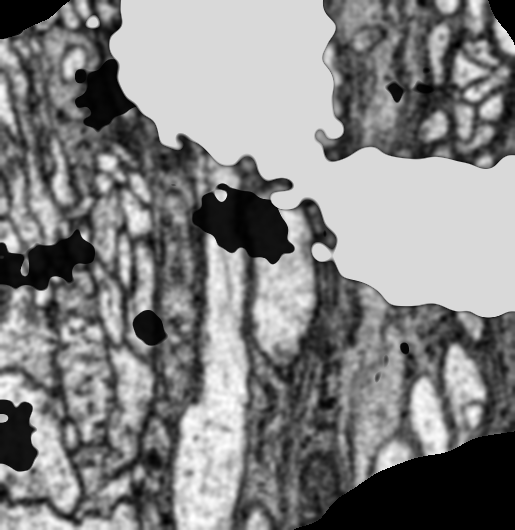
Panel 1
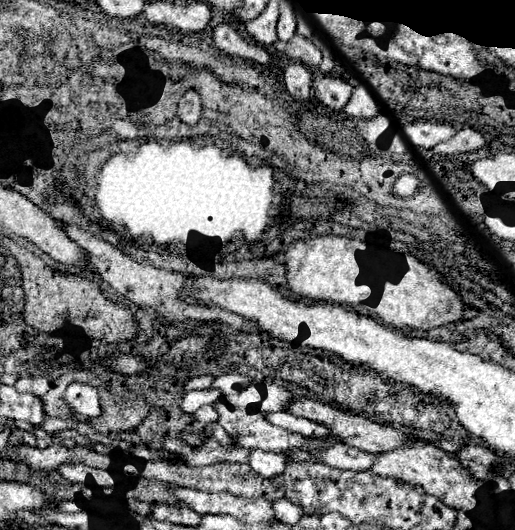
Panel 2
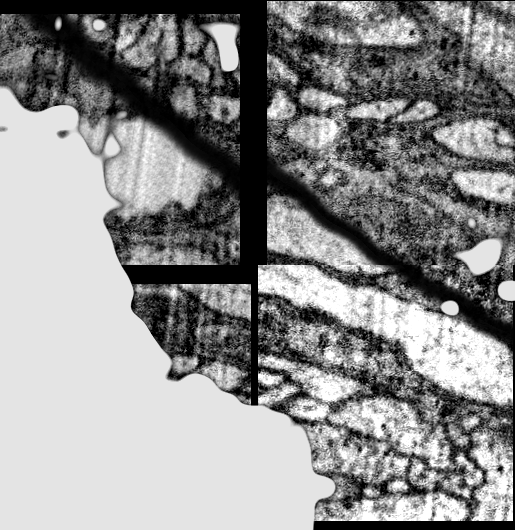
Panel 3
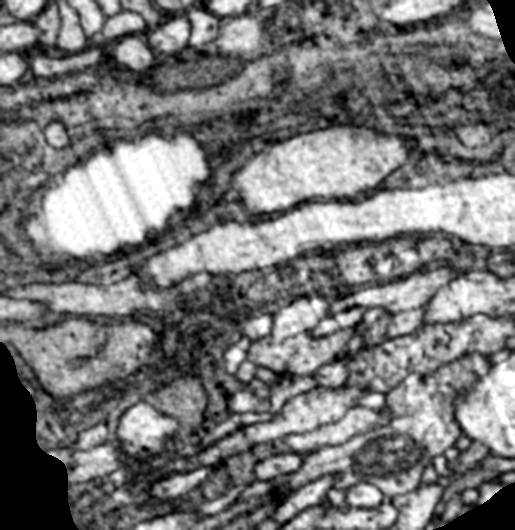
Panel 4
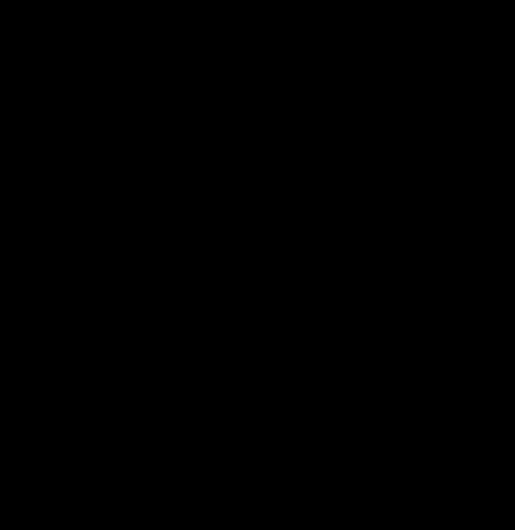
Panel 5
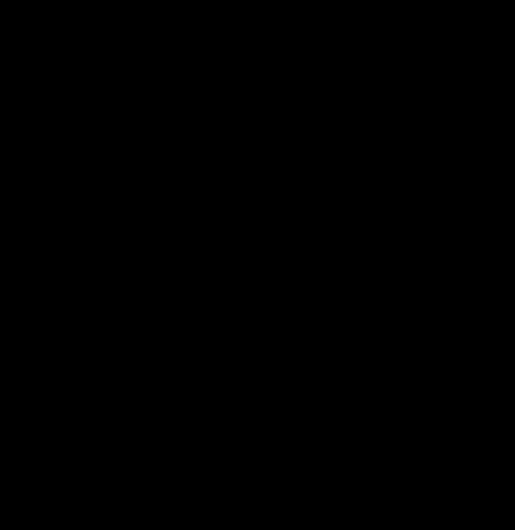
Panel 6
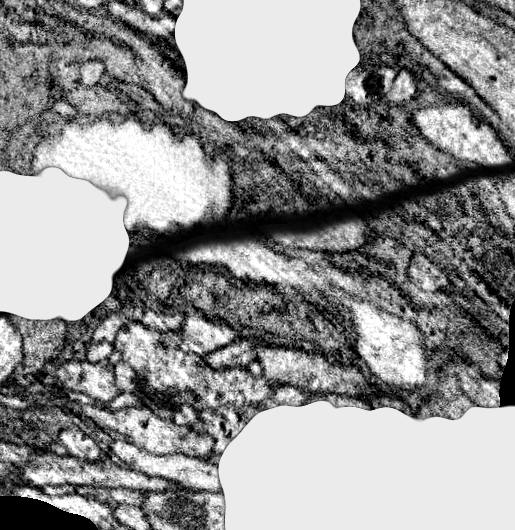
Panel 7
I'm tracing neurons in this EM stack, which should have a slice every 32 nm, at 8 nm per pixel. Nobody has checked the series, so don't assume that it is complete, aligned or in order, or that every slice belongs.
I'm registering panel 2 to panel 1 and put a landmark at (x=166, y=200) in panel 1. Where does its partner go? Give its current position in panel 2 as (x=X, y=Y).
(x=250, y=362)

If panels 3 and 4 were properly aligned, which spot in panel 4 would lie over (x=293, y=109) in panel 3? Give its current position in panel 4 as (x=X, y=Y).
(x=213, y=23)

